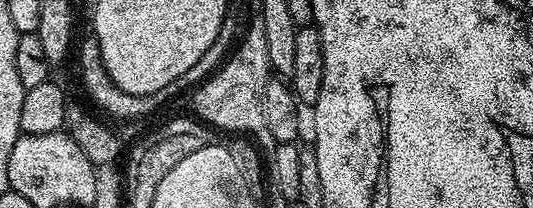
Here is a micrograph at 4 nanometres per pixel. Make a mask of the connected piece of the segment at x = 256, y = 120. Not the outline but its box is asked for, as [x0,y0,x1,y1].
[192,18,274,145]

